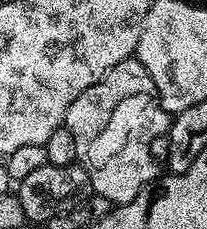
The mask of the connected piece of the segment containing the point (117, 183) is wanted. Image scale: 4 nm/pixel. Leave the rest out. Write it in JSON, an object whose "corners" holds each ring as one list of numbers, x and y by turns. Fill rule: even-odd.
{"corners":[[131,57,120,61,120,65,112,65,112,69,108,69,99,83,92,85,92,89,84,89,84,93,80,93,80,97,68,105,64,125,76,141,76,159,88,173,91,192,104,197,111,205,121,205,132,201,132,197,159,178,160,163,154,160,154,142,169,132,171,122,171,112,160,105,156,85,152,77,148,77,148,69,144,69,139,59]]}

